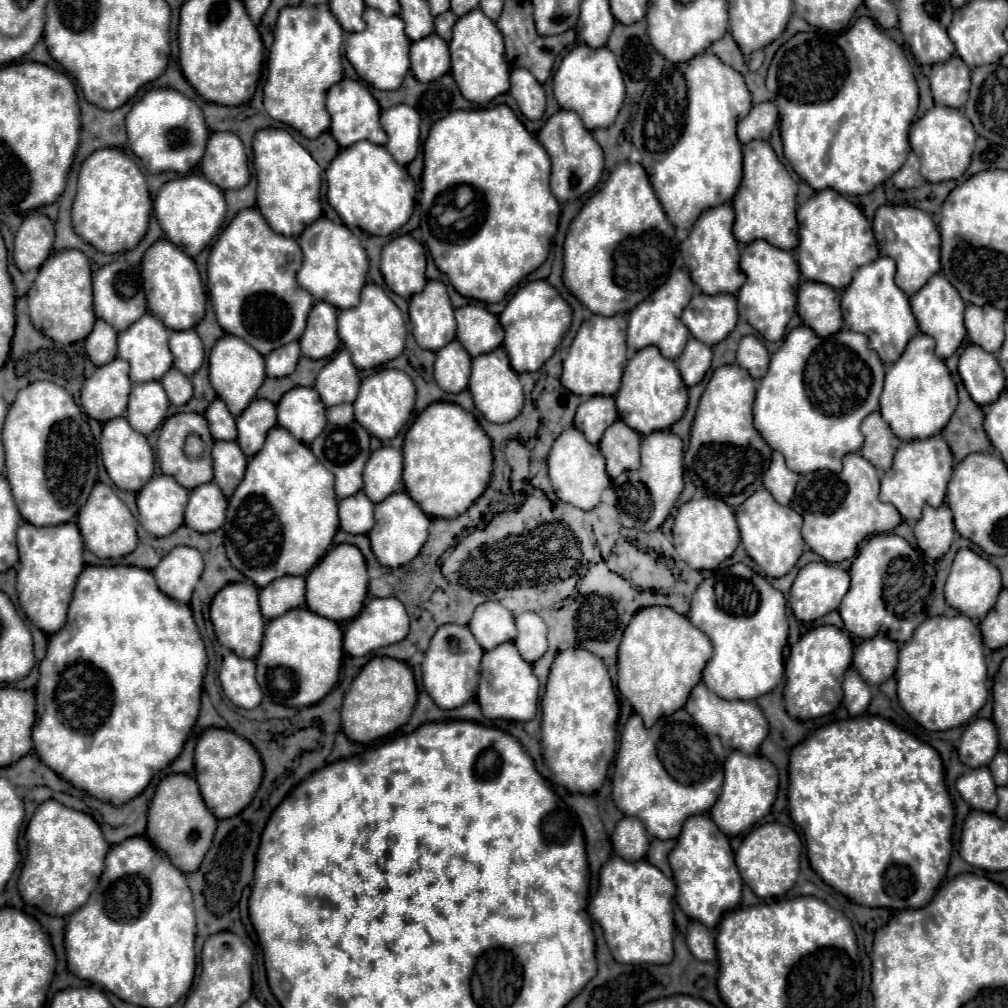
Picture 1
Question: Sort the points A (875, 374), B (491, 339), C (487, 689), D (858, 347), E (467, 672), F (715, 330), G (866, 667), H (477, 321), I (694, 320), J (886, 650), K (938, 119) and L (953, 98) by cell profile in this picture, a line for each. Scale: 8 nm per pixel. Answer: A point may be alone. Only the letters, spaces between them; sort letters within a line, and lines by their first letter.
A D
B H
C
E
F I
G J
K
L

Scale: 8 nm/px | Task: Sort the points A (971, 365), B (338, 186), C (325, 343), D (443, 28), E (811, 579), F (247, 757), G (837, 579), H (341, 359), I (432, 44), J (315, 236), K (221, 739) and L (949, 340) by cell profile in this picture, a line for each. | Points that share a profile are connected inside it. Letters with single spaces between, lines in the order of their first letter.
A
B
C
D
E G
F K
H
I
J
L

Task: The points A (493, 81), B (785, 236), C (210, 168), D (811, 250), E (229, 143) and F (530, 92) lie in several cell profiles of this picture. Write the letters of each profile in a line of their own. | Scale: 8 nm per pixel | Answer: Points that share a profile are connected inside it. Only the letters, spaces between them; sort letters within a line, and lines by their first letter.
A
B
C E
D
F

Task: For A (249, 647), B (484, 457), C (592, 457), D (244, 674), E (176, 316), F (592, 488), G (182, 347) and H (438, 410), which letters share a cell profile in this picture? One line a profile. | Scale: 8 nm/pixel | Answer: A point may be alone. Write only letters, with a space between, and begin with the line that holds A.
A
B H
C F
D
E
G

